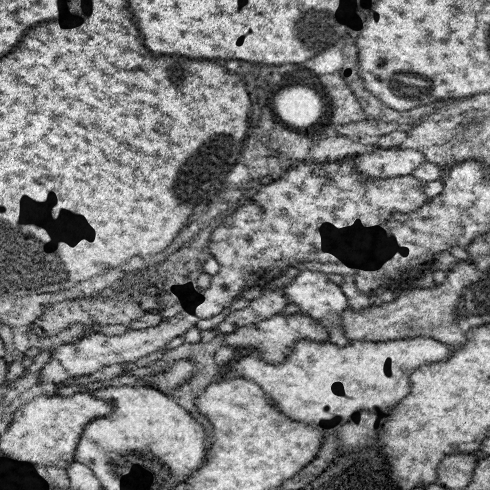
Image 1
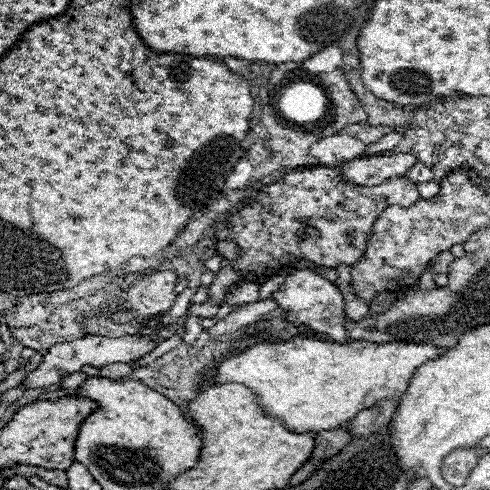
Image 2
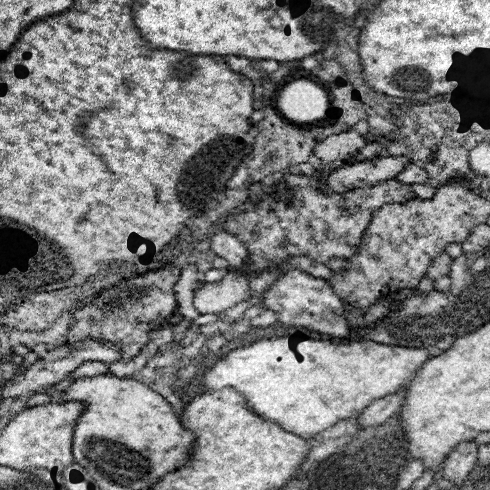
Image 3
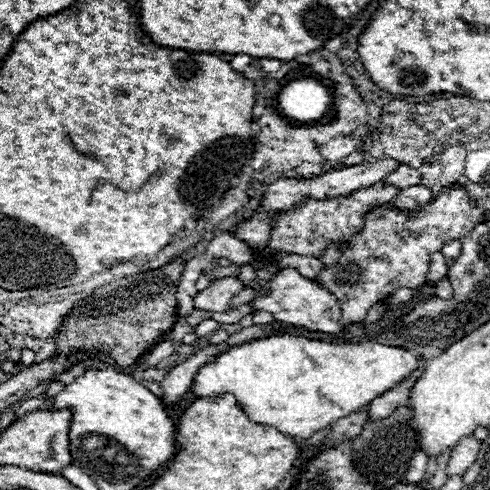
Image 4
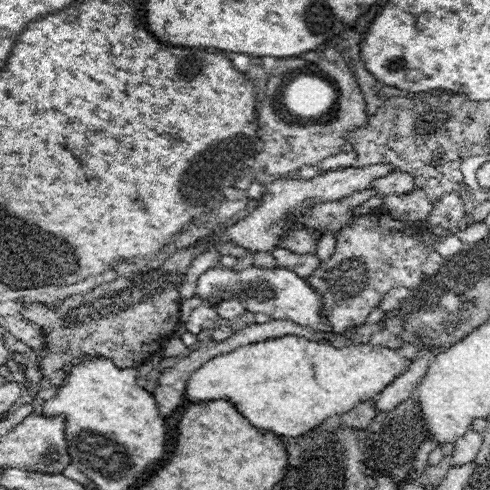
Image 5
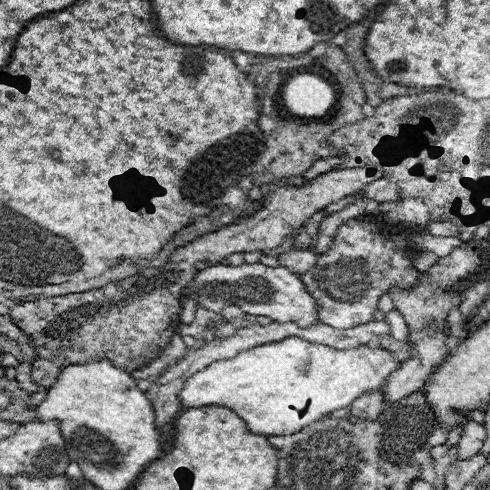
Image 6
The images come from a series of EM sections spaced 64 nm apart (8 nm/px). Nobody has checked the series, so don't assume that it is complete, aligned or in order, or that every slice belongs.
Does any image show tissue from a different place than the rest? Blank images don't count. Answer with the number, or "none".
none

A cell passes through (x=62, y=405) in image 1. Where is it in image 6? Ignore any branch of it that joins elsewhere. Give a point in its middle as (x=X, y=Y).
(x=39, y=449)

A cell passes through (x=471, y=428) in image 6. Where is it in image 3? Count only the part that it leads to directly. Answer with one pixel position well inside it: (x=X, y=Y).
(x=456, y=468)

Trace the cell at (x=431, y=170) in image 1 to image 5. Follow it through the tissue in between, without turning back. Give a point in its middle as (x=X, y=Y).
(x=395, y=183)

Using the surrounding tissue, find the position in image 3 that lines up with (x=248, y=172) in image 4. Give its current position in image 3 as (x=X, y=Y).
(x=248, y=172)

